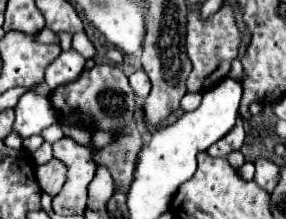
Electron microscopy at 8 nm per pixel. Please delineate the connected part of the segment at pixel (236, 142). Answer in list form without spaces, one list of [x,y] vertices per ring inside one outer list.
[[[239,118],[239,122],[235,124],[235,130],[231,130],[231,132],[225,134],[219,142],[215,142],[215,144],[207,150],[207,154],[209,154],[209,156],[227,156],[227,154],[239,150],[239,148],[243,146],[243,140],[245,140],[245,130],[243,130],[243,122],[241,122],[241,118]]]

